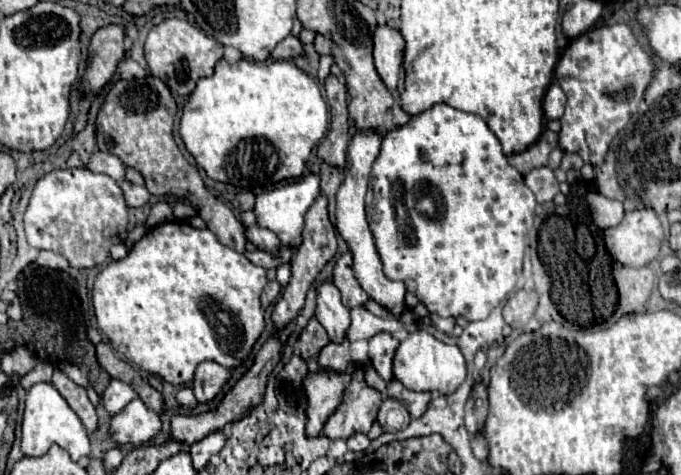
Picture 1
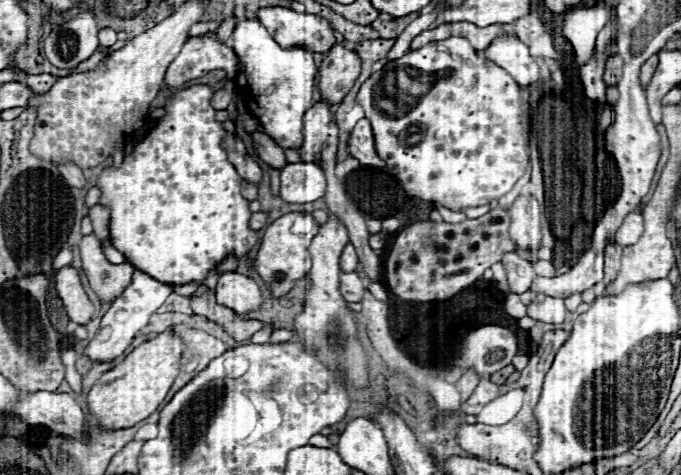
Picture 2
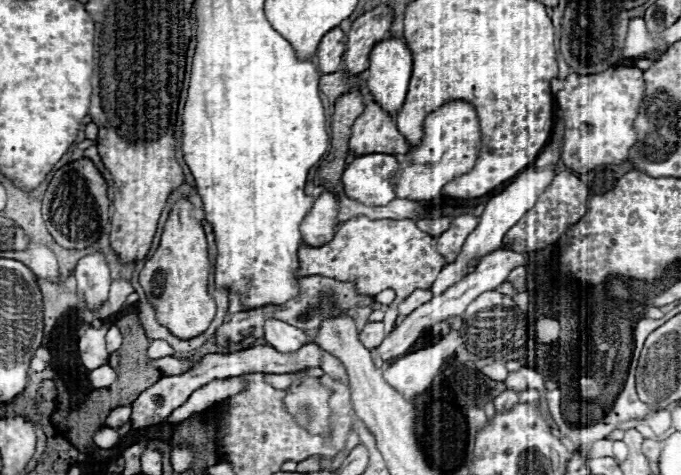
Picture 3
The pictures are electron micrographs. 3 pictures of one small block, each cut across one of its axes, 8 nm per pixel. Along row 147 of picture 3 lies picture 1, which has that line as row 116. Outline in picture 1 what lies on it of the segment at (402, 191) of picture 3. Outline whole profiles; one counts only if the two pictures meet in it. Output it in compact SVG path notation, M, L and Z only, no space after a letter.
M436 104L430 110L426 110L418 116L412 116L406 126L396 128L382 138L380 154L378 154L376 162L372 164L370 184L372 184L372 190L374 190L374 200L372 200L372 204L366 206L366 216L368 216L370 230L374 234L378 254L380 254L382 264L384 264L384 274L388 274L388 278L396 278L396 280L404 282L406 290L412 292L418 298L418 302L428 308L430 314L438 314L442 318L464 316L470 322L472 320L484 320L514 290L518 278L522 276L522 258L524 258L524 248L526 248L526 234L532 228L536 196L526 186L524 176L506 160L502 146L500 146L500 140L494 136L494 132L488 128L488 124L478 114L460 112L460 110L456 110L448 104Z

